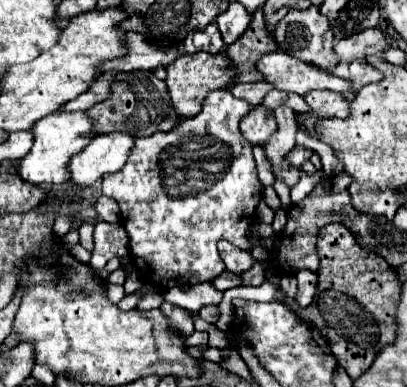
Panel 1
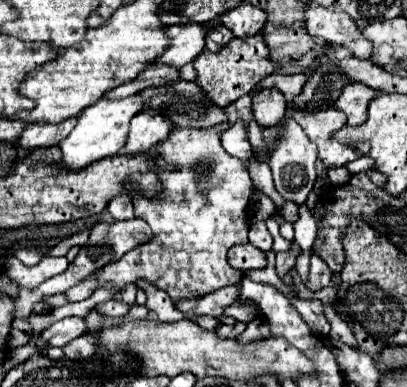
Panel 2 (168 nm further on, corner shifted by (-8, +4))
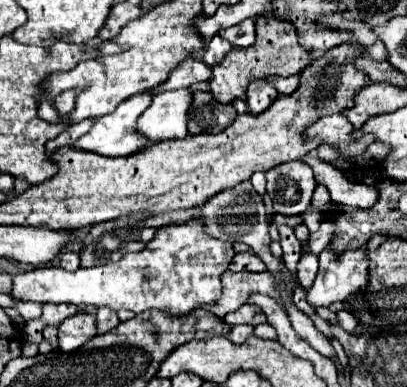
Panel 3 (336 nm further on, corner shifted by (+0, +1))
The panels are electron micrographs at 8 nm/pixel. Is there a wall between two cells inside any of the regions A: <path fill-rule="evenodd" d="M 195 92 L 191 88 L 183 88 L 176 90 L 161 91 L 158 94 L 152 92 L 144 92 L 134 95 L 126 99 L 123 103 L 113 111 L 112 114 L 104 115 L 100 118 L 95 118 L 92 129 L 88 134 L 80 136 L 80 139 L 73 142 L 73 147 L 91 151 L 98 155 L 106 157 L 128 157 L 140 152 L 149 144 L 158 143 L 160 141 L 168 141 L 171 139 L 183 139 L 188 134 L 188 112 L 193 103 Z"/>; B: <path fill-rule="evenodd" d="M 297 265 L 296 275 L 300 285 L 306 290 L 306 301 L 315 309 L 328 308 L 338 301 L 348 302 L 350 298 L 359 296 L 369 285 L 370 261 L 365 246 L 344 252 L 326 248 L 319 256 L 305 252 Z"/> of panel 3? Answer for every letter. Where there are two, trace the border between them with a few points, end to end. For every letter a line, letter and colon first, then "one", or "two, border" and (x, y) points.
A: two, border (153, 94), (151, 102), (137, 118), (136, 122), (136, 128), (149, 143)
B: two, border (319, 256), (315, 277), (311, 285), (305, 289)

